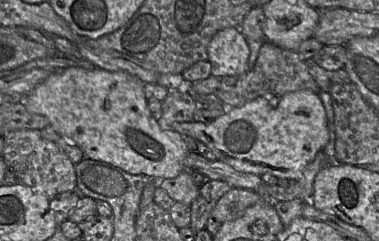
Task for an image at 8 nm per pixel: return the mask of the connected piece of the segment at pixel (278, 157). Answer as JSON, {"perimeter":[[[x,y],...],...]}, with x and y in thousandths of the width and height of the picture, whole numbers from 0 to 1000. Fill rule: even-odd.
{"perimeter":[[[786,373],[728,398],[689,398],[633,444],[599,448],[596,465],[549,515],[530,506],[459,506],[443,519],[478,560],[501,564],[544,598],[575,664],[625,710],[681,730],[715,722],[736,743],[789,743],[805,697],[852,627],[868,585],[863,477],[842,390]]]}

